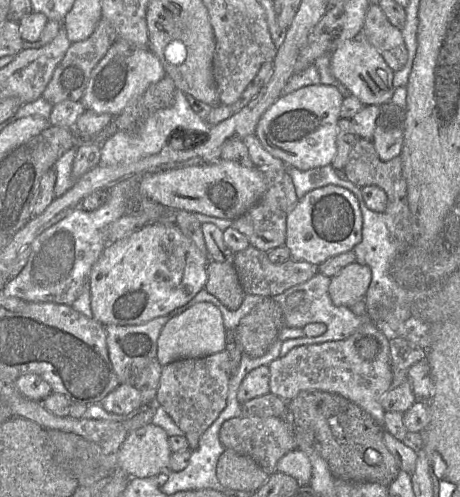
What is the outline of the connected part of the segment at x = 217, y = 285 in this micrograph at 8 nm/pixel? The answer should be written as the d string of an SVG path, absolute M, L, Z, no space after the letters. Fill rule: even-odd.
M214 260L208 261L207 282L204 289L230 310L237 310L246 294L233 263Z

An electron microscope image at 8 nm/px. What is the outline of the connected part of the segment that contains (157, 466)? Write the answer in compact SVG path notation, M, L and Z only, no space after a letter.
M153 423L129 433L118 452L118 469L129 477L167 472L172 451L166 431Z

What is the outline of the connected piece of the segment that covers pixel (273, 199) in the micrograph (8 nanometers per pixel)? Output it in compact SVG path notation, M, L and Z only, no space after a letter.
M261 169L265 175L267 189L261 199L247 212L232 221L232 227L243 233L251 246L268 252L285 245L287 217L295 208L298 197L291 177L286 170Z

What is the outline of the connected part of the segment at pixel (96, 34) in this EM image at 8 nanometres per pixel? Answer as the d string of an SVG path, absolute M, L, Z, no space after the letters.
M102 18L89 38L71 43L64 58L57 65L50 82L42 94L42 98L51 105L67 100L81 101L92 70L116 40L117 34L114 28L107 20Z

